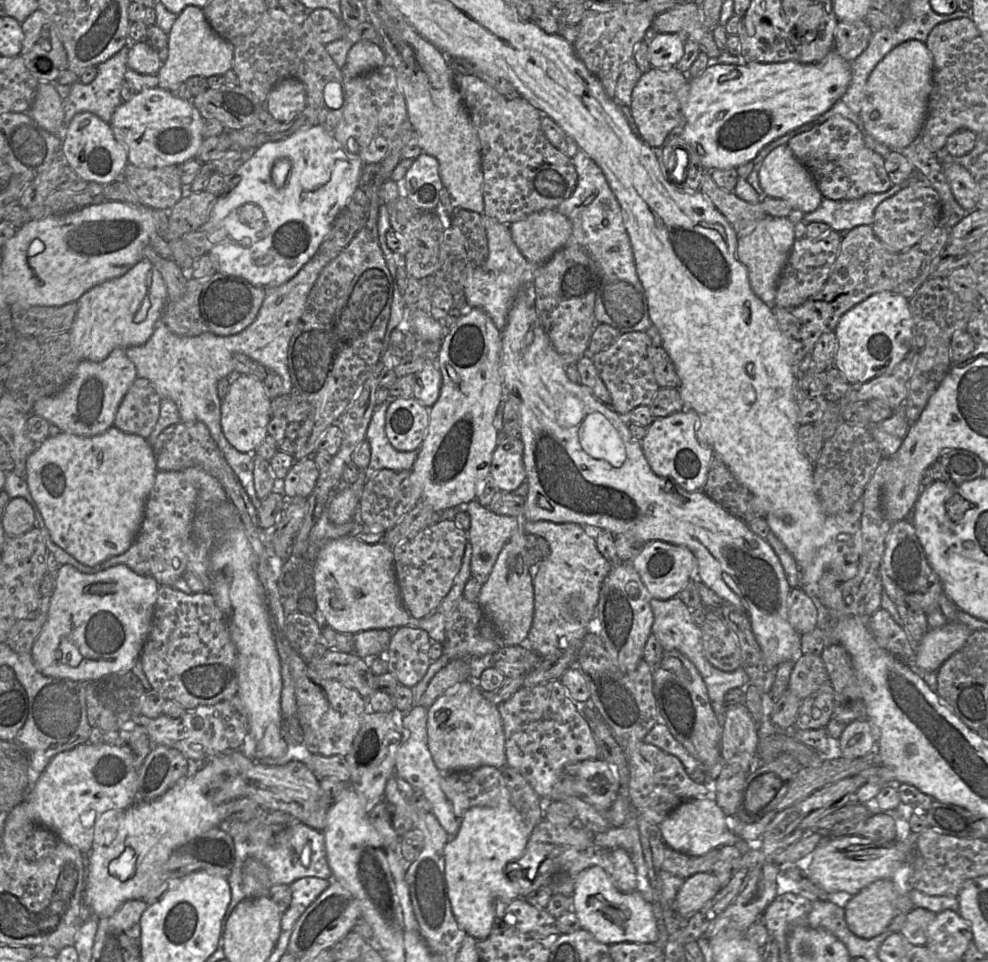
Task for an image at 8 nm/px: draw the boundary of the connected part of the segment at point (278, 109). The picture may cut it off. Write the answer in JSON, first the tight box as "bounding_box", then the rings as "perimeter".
{"bounding_box":[264,78,306,123],"perimeter":[[[293,78],[283,79],[276,84],[264,103],[265,110],[280,123],[291,121],[306,106],[305,86]]]}

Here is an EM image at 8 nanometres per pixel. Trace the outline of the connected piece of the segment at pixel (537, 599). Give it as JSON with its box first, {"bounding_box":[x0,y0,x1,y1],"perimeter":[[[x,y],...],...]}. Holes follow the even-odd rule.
{"bounding_box":[520,520,613,658],"perimeter":[[[541,520],[524,523],[524,530],[528,534],[544,538],[549,544],[550,553],[537,567],[532,567],[535,573],[533,577],[534,615],[527,638],[520,645],[532,649],[542,658],[565,652],[567,647],[575,647],[575,650],[578,650],[584,635],[592,628],[595,629],[600,589],[613,565],[599,552],[594,538],[588,536],[583,526],[579,524]],[[570,596],[579,596],[582,602],[577,601],[575,609],[570,609],[569,614],[567,601]]]}

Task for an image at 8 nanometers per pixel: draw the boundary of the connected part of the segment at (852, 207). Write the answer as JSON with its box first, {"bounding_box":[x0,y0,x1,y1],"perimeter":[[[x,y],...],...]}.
{"bounding_box":[787,175,927,232],"perimeter":[[[912,175],[905,183],[892,185],[886,192],[870,193],[858,199],[831,200],[823,197],[819,207],[813,212],[793,210],[787,218],[794,224],[800,220],[806,224],[823,222],[834,231],[848,232],[860,225],[872,225],[877,206],[909,184],[927,183],[925,179]]]}

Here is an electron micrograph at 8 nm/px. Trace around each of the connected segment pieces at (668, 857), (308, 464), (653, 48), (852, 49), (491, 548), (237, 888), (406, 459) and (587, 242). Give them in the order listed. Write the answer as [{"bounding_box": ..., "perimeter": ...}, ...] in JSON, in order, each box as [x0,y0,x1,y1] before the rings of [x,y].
[{"bounding_box":[661,846,718,880],"perimeter":[[[666,846],[661,870],[684,880],[696,873],[711,873],[718,850],[713,849],[702,856],[689,856]]]},{"bounding_box":[273,458,320,497],"perimeter":[[[305,458],[300,461],[294,462],[293,466],[288,471],[283,481],[279,481],[277,487],[273,491],[279,491],[283,496],[294,497],[308,497],[312,492],[320,472],[316,466],[313,458]]]},{"bounding_box":[648,33,686,69],"perimeter":[[[652,33],[648,38],[649,61],[653,68],[670,69],[682,59],[686,40],[677,33]]]},{"bounding_box":[834,21,874,62],"perimeter":[[[838,21],[834,34],[834,50],[846,61],[853,62],[868,47],[874,30],[866,22]]]},{"bounding_box":[466,500,518,583],"perimeter":[[[477,500],[469,502],[466,511],[470,516],[471,577],[484,583],[502,548],[516,530],[518,518],[495,514]]]},{"bounding_box":[222,811,333,934],"perimeter":[[[266,811],[265,813],[266,815],[262,816],[258,814],[254,818],[261,821],[263,825],[282,824],[285,825],[285,828],[277,832],[277,834],[267,842],[233,841],[235,863],[228,877],[231,889],[231,901],[222,921],[222,934],[229,913],[233,911],[240,901],[245,899],[242,883],[242,867],[249,857],[256,858],[265,864],[272,885],[290,885],[294,881],[304,877],[318,877],[329,881],[333,879],[332,871],[327,861],[325,838],[322,831],[301,823],[298,819],[295,819],[284,811]]]},{"bounding_box":[365,396,419,481],"perimeter":[[[388,396],[387,401],[379,404],[373,411],[371,420],[367,427],[365,439],[370,444],[371,456],[368,466],[365,469],[366,481],[372,478],[381,469],[390,469],[393,471],[411,470],[419,449],[413,451],[397,451],[390,444],[385,433],[385,414],[390,402],[394,399],[390,399]]]},{"bounding_box":[556,150,651,334],"perimeter":[[[582,150],[571,157],[577,172],[577,183],[572,195],[563,201],[556,210],[566,216],[572,223],[572,233],[564,246],[579,245],[583,247],[598,266],[600,285],[596,294],[594,316],[597,323],[608,324],[621,334],[646,331],[651,327],[647,297],[637,276],[633,250],[626,232],[623,214],[615,195],[613,194],[600,167]]]}]

